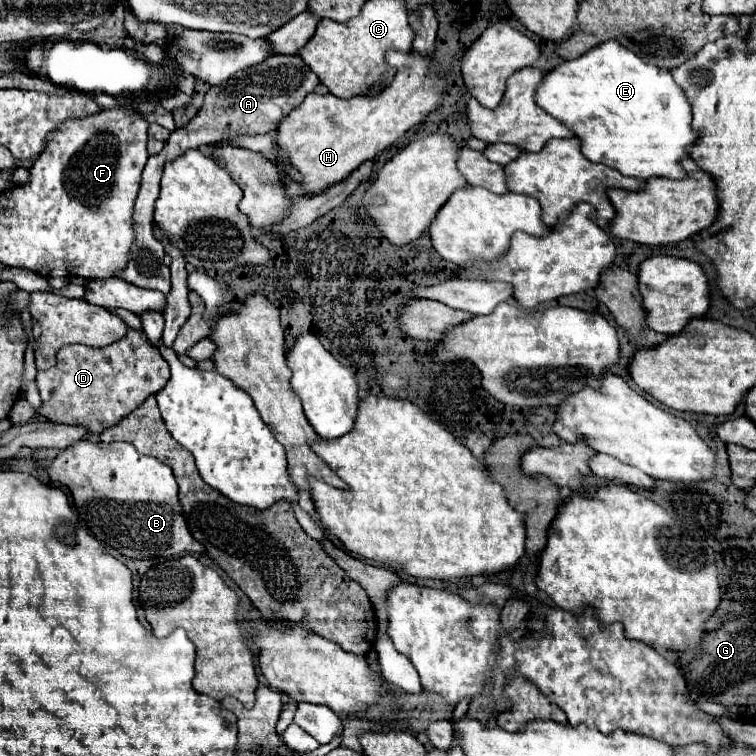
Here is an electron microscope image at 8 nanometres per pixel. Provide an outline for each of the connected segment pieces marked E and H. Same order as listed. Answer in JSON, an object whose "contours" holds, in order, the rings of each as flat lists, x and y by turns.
{"contours":[[[605,41,573,61,563,61,541,79,537,87,537,105,559,119,581,141,581,153,593,161,617,169,627,177,685,177,679,159,685,157,685,147,697,137,691,129,691,109,681,93,681,87,669,77,667,69,643,63,631,49,617,41]],[[391,49,387,51,385,61,395,69,395,75,381,91,365,97,355,95,351,99,339,99,331,93,309,93,301,107,293,109,293,113,279,123,275,137,277,155,289,161,301,175,299,181,293,181,287,171,279,169,281,185,289,199,317,195,331,185,341,183,361,163,373,161,383,149,399,141,405,131,419,125,441,105,447,81,433,63,433,57,417,51,401,53]]]}

